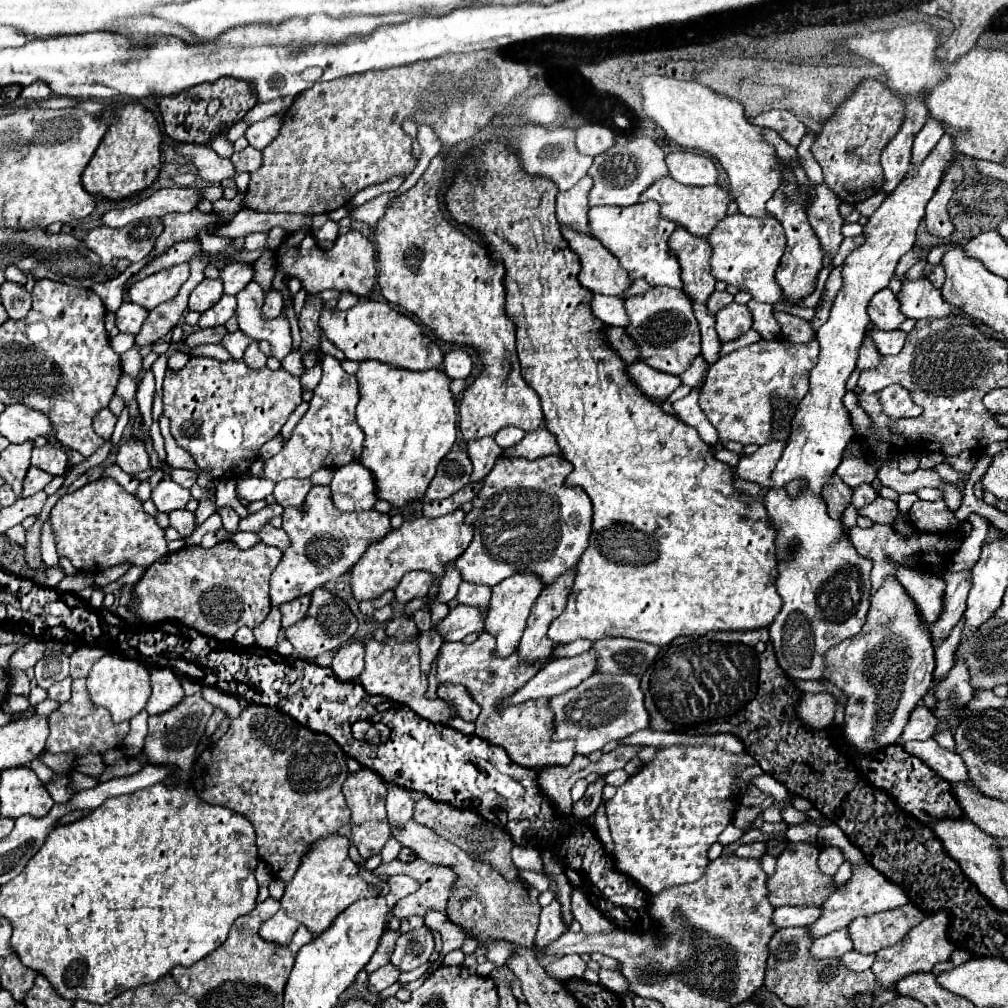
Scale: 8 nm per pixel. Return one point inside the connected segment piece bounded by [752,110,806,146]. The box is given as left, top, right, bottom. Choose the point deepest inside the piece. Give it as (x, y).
(790, 129)

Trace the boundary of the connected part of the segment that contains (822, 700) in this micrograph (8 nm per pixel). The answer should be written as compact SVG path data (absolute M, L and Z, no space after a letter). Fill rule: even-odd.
M802 694L798 704L800 720L814 730L822 730L832 724L836 714L836 698L832 694Z

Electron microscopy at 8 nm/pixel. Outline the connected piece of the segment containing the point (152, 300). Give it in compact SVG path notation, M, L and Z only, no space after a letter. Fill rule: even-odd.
M186 262L160 270L148 278L136 282L128 292L130 300L134 304L140 304L146 310L152 310L158 304L172 300L178 294L180 286L188 280L188 276L190 276L190 266Z

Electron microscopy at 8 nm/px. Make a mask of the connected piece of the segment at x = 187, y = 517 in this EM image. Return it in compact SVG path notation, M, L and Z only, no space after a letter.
M174 510L168 514L170 516L170 526L176 528L184 538L188 538L194 530L194 514L188 510Z

